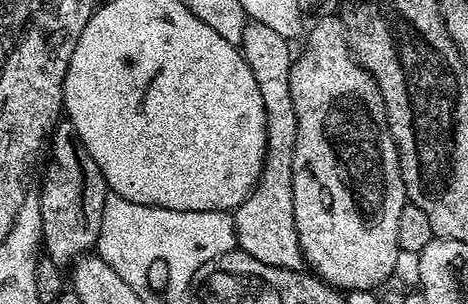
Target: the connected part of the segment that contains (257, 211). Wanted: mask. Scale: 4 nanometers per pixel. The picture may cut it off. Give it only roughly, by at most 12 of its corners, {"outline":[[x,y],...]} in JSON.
{"outline":[[254,21],[241,50],[265,105],[267,148],[235,208],[238,250],[304,266],[293,213],[292,44]]}

